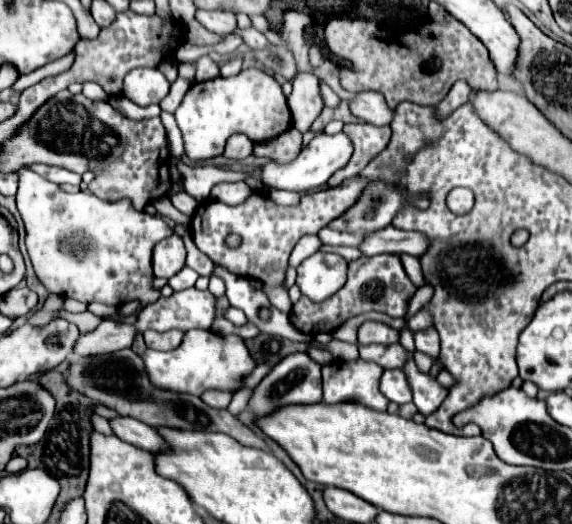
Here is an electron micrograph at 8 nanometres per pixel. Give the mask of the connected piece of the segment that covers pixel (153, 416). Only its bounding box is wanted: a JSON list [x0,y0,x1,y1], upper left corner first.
[65,348,269,450]

